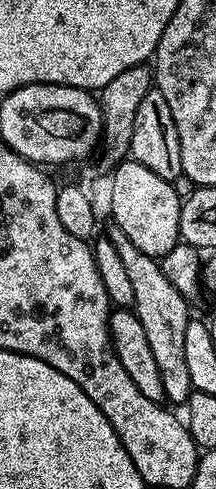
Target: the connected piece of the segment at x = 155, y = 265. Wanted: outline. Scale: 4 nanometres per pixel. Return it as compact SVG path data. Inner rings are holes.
M116 226L111 227L108 237L117 253L120 254L129 281L132 282L135 294L132 310L140 318L140 326L144 326L144 335L148 337L148 346L156 358L156 366L164 382L166 400L171 405L185 405L187 398L194 391L192 377L188 375L188 365L184 355L184 330L192 319L192 312L186 305L189 304L187 297L182 296L180 290L176 290L172 282L168 282L168 278L164 278L164 270L155 257L144 254L139 248L132 246L124 230Z

